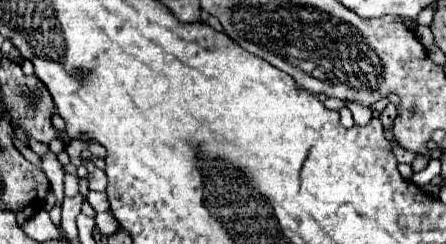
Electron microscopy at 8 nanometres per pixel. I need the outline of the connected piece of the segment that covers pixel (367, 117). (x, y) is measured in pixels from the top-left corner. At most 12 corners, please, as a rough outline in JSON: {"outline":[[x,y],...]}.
{"outline":[[346,102],[354,122],[366,126],[372,120],[372,110]]}

